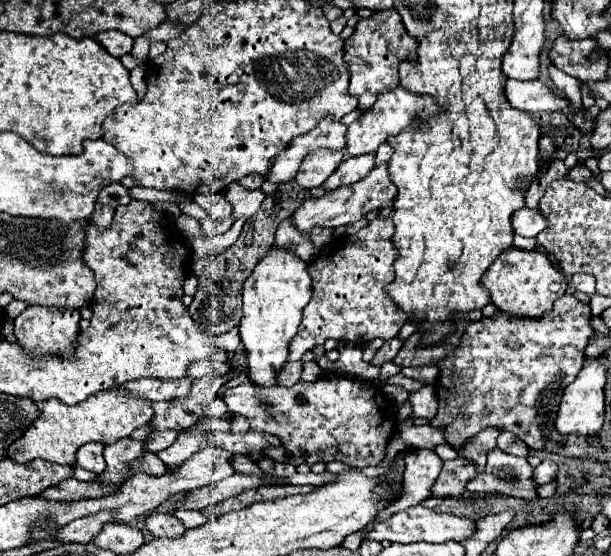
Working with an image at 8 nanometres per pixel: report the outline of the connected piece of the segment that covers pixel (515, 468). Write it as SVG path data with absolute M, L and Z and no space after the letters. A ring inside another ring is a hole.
M495 447L487 453L487 465L485 465L483 473L467 483L467 491L479 493L479 495L509 495L515 499L523 499L527 503L535 503L535 501L539 501L539 493L537 493L537 485L535 485L535 479L531 477L531 473L533 473L533 467L529 465L527 459L509 455L509 453L501 451L499 447Z

